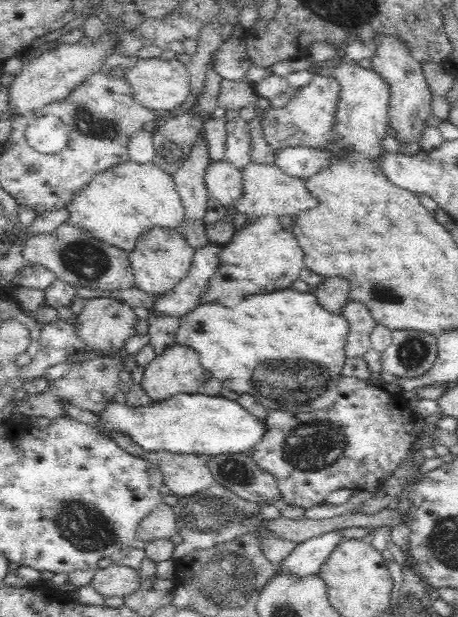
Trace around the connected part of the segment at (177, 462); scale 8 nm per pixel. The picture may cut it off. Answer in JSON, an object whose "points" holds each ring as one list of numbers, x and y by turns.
{"points":[[114,431,110,437,126,452,152,461,162,471,164,484,171,490,171,494,179,497,190,496,217,483,207,463,202,461,198,454,178,454,168,451,149,453,124,433]]}

